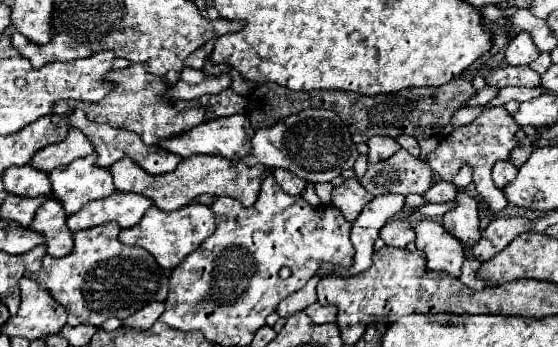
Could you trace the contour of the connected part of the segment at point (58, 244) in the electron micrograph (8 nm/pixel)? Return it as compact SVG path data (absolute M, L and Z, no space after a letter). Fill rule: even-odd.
M48 199L38 211L30 229L44 235L44 243L48 245L48 255L52 257L66 257L74 249L72 231L66 229L66 211L62 209L60 201Z

